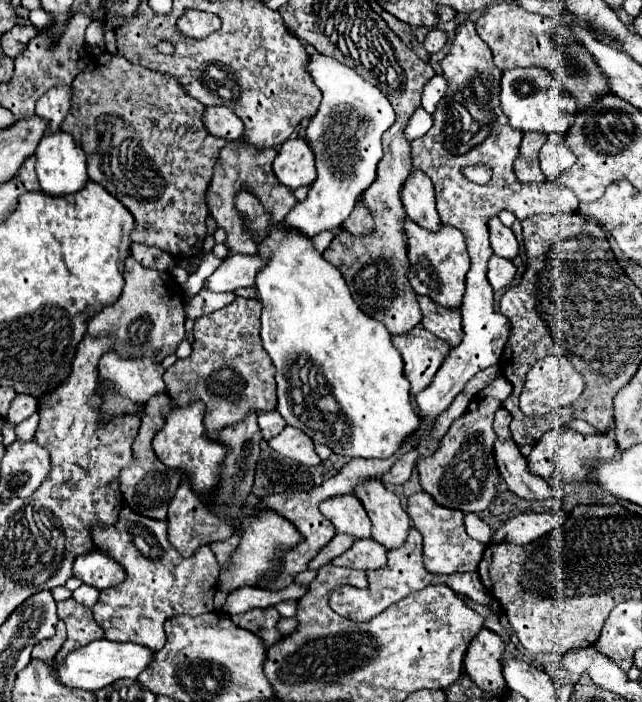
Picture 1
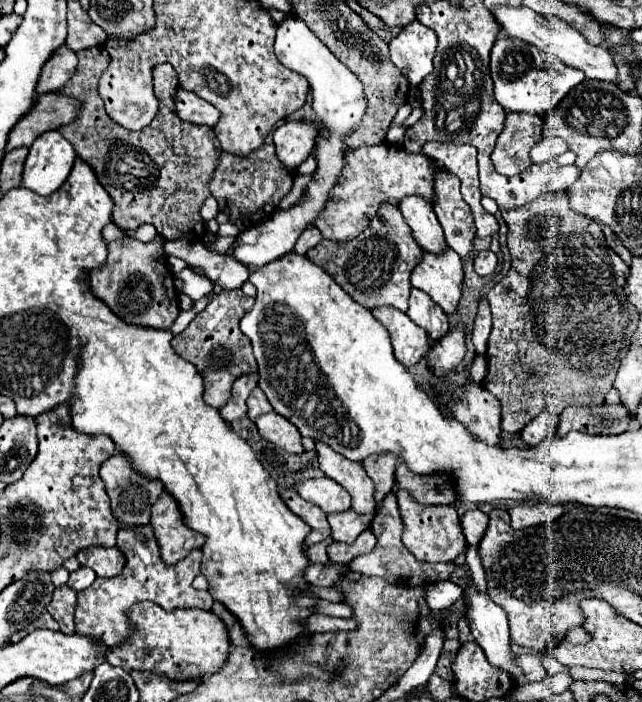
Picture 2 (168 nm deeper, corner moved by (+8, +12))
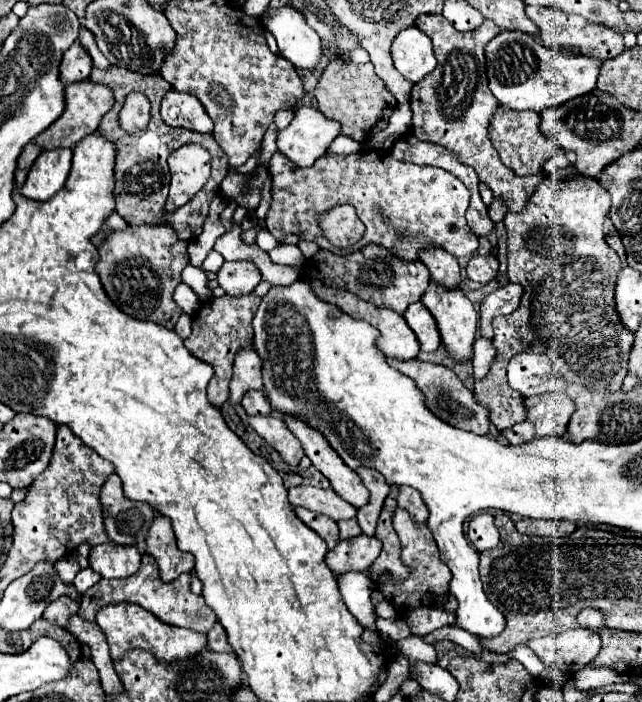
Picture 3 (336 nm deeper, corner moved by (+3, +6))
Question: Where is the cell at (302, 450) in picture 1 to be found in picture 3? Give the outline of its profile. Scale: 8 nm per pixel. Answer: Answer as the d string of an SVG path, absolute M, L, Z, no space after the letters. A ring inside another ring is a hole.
M269 414L269 416L249 416L247 422L269 446L273 446L281 454L281 458L287 464L297 466L301 462L301 458L305 456L301 442L295 438L295 434L291 434L291 430L283 422L283 418L273 416L273 414Z

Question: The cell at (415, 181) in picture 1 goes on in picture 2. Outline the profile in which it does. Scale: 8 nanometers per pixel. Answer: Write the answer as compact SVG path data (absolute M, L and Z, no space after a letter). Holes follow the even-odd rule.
M408 196L404 202L400 202L400 212L422 250L440 254L444 248L448 248L442 226L426 200L420 200L420 196Z

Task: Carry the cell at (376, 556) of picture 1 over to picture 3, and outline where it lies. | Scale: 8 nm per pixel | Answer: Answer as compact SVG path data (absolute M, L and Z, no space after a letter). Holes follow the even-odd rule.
M359 534L351 540L337 542L333 550L327 552L325 562L335 572L365 572L381 554L381 542L375 536Z

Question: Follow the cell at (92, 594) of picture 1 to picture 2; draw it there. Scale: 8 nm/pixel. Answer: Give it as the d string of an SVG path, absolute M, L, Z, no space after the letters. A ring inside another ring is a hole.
M80 566L78 570L70 572L68 586L70 586L70 588L74 588L76 592L80 592L80 590L88 588L88 586L90 586L94 580L96 580L96 574L94 574L94 570L90 570L90 568L86 568L86 566Z

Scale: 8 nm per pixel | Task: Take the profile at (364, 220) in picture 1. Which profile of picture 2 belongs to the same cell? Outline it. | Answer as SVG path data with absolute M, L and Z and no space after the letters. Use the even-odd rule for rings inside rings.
M378 144L378 146L364 146L350 150L344 156L344 168L336 180L336 186L332 188L328 206L320 212L320 216L312 222L324 238L336 240L336 242L348 242L356 238L376 216L380 204L388 202L398 206L406 196L420 196L426 202L434 204L434 176L436 168L430 162L430 158L422 154L410 154L404 152L404 148L396 144Z

